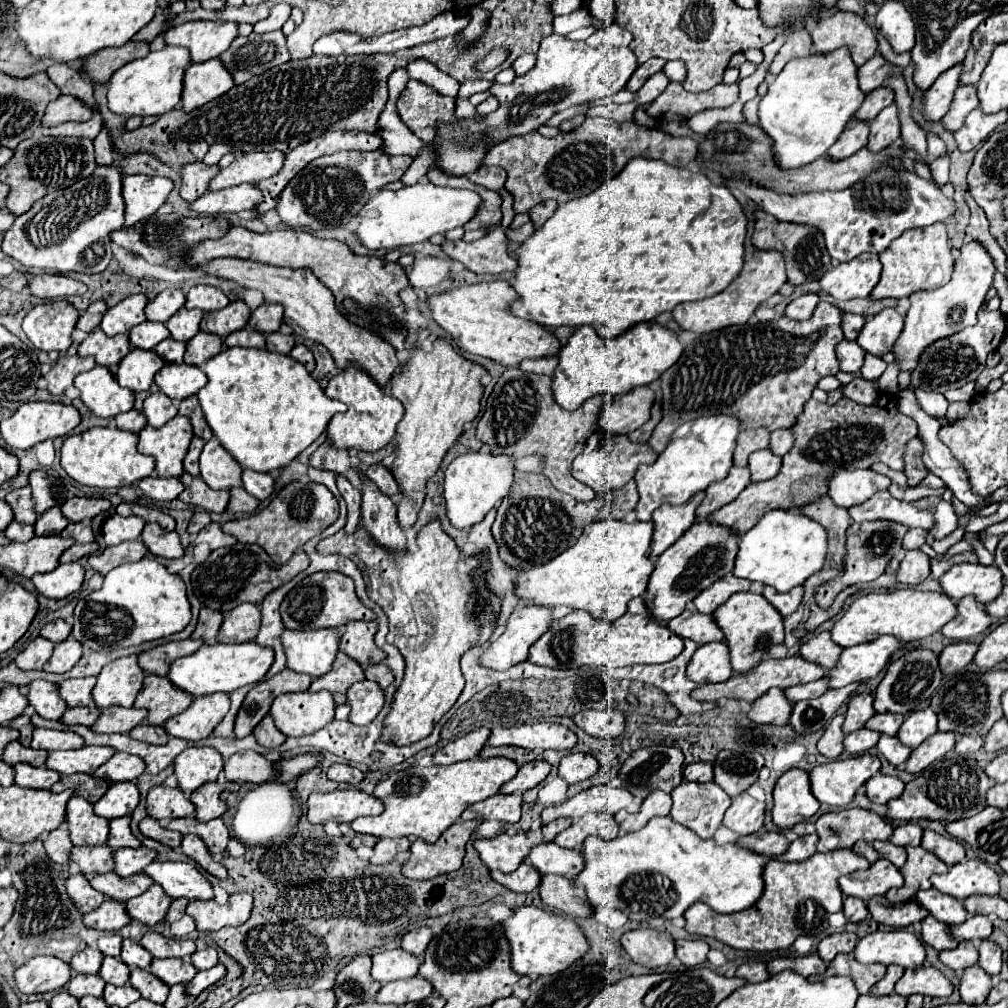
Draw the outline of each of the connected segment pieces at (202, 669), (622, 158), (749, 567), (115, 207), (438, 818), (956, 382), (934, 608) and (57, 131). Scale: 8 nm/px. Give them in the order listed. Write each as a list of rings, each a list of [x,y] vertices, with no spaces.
[[[254,641],[240,645],[222,645],[222,643],[202,645],[190,657],[172,661],[168,679],[176,689],[190,693],[194,697],[212,695],[212,693],[232,693],[244,685],[260,683],[268,673],[272,661],[274,661],[272,649],[262,649],[260,645],[254,645]]]
[[[586,115],[586,121],[580,127],[568,133],[558,133],[552,139],[540,137],[534,131],[500,141],[486,151],[482,165],[500,165],[508,171],[506,189],[514,197],[514,211],[526,213],[546,199],[566,203],[592,193],[608,179],[616,177],[634,157],[660,159],[672,167],[686,167],[696,155],[698,143],[692,137],[672,137],[636,123],[616,123],[606,117]]]
[[[798,509],[768,511],[750,531],[740,537],[732,575],[748,581],[758,581],[762,585],[774,587],[780,593],[786,593],[822,569],[826,549],[826,531],[810,517],[806,519],[806,515],[802,515]]]
[[[96,167],[94,173],[68,189],[54,191],[38,199],[26,215],[16,217],[14,225],[6,231],[2,241],[4,255],[12,257],[24,267],[38,267],[38,269],[52,269],[50,273],[102,273],[110,259],[110,233],[114,229],[122,229],[124,221],[124,205],[122,205],[122,173],[116,167]]]
[[[470,759],[454,765],[430,765],[430,767],[408,767],[408,771],[392,773],[388,779],[380,781],[372,795],[384,803],[384,811],[378,817],[358,817],[352,821],[352,829],[362,835],[374,835],[378,839],[386,837],[408,837],[410,841],[422,839],[426,843],[436,843],[442,831],[454,825],[462,811],[482,799],[492,797],[498,789],[518,773],[514,761],[496,759]]]
[[[980,309],[978,323],[974,327],[966,327],[954,337],[936,341],[934,345],[930,345],[930,349],[926,349],[926,353],[922,353],[918,367],[914,369],[912,375],[912,389],[920,387],[926,391],[944,393],[948,389],[958,389],[968,381],[974,381],[986,367],[986,355],[998,349],[1004,335],[1006,335],[1006,317],[1000,311]]]
[[[896,589],[884,593],[868,593],[848,607],[842,619],[832,627],[832,641],[842,647],[854,647],[860,643],[874,641],[880,635],[894,635],[902,643],[918,641],[940,631],[956,615],[956,605],[944,593],[924,593],[916,589]]]
[[[94,113],[92,119],[84,121],[84,123],[66,123],[66,125],[58,125],[54,129],[42,129],[44,135],[54,135],[54,137],[86,137],[86,139],[94,139],[102,129],[102,115]]]

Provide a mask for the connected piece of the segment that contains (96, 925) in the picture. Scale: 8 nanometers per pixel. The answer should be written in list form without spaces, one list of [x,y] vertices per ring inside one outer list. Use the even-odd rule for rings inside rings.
[[[104,901],[98,909],[84,915],[84,925],[98,931],[120,931],[128,923],[126,907],[118,901]]]

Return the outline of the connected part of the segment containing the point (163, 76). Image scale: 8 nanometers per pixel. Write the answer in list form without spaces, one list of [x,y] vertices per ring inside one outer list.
[[[164,47],[162,51],[152,51],[144,59],[134,59],[120,67],[110,77],[108,87],[108,109],[116,115],[132,117],[132,115],[164,115],[172,111],[180,103],[182,95],[182,77],[186,65],[190,63],[188,49],[182,47]]]

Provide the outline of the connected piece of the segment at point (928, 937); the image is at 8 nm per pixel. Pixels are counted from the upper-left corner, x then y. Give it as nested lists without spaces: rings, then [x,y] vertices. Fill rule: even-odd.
[[[928,915],[922,921],[922,939],[924,939],[924,943],[932,945],[936,951],[954,949],[958,945],[958,941],[952,939],[952,935],[950,935],[948,925],[936,921],[932,915]]]

